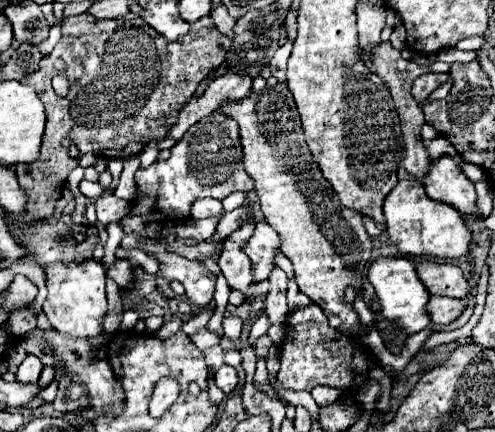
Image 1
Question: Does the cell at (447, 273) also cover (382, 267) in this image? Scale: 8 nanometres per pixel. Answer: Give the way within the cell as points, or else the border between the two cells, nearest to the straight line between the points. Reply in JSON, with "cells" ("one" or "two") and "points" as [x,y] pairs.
{"cells":"two","points":[[415,260],[414,265],[417,274],[419,275],[421,282],[425,284],[425,288],[428,288],[429,294],[432,295]]}

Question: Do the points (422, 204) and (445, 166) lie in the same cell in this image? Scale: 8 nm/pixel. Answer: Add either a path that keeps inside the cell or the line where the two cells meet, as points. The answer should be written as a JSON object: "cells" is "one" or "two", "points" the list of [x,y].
{"cells":"two","points":[[420,179],[422,187],[425,187],[425,192],[433,200],[452,204],[464,216]]}

